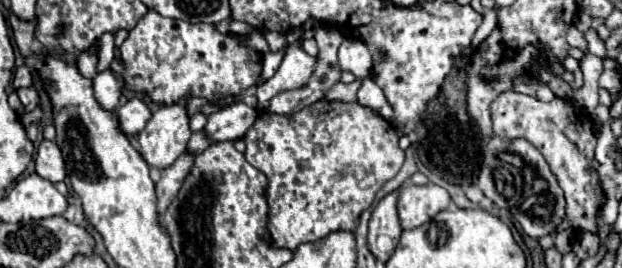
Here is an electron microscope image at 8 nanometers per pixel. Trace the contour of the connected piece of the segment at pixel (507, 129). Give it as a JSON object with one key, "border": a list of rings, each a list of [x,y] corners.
{"border":[[[504,92],[490,104],[490,118],[492,130],[500,138],[526,138],[534,144],[540,154],[550,164],[552,174],[556,176],[558,184],[564,190],[566,198],[566,218],[558,226],[558,230],[582,230],[582,232],[596,232],[596,212],[598,204],[606,202],[606,196],[600,186],[598,172],[594,168],[594,148],[596,136],[592,122],[562,98],[554,98],[552,102],[542,102],[538,98],[522,96],[518,92]]]}

